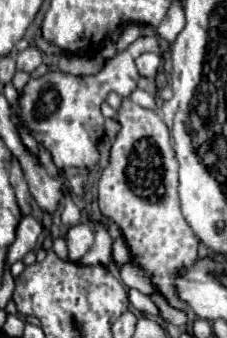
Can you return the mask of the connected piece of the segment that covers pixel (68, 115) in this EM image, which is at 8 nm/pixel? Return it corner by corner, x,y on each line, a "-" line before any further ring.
140,36
124,52
108,60
104,68
94,76
48,72
42,78
30,78
30,82
24,86
24,90
20,92
22,118
32,130
36,142
50,150
58,168
76,166
92,170
98,164
96,146
98,140
104,136
104,116
100,114
100,104
112,90
120,96
130,96
136,90
140,74
136,70
134,56
140,56
144,52
160,52
158,36

